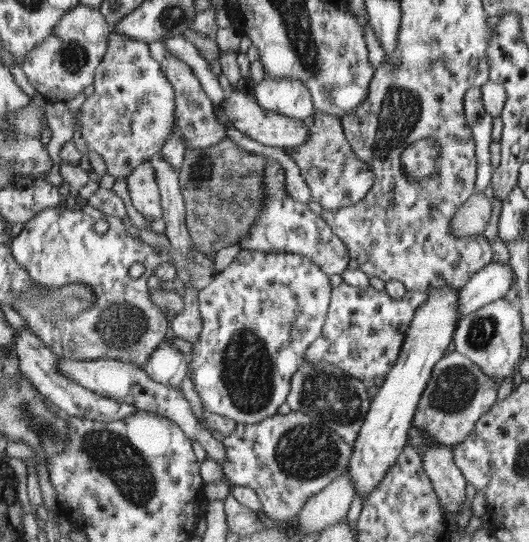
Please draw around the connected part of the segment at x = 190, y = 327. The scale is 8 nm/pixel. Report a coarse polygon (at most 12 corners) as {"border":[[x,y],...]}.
{"border":[[185,287],[184,312],[174,317],[177,338],[198,343],[202,330],[198,290]]}

